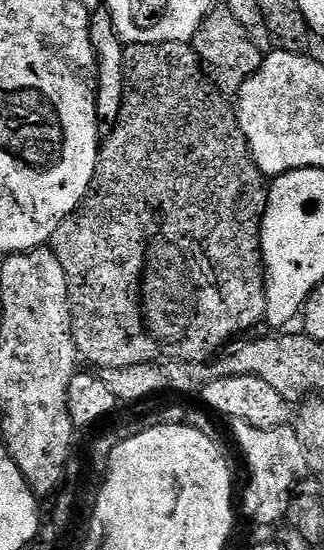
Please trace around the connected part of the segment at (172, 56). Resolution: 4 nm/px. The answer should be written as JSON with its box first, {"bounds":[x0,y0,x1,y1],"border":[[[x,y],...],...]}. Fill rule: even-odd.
{"bounds":[50,43,268,369],"border":[[[129,43],[124,49],[124,100],[122,101],[122,113],[118,113],[118,125],[114,125],[112,132],[103,140],[100,148],[100,160],[96,163],[96,175],[92,179],[92,188],[88,190],[88,195],[77,207],[76,211],[68,216],[62,225],[53,233],[50,246],[52,252],[62,261],[62,269],[66,269],[66,285],[68,286],[68,300],[70,309],[76,307],[76,333],[73,337],[80,339],[80,346],[76,348],[79,358],[88,363],[93,363],[96,369],[104,368],[128,368],[130,365],[144,364],[155,361],[177,361],[185,363],[207,362],[209,357],[215,356],[229,341],[243,336],[251,329],[255,323],[263,324],[266,313],[266,293],[264,292],[264,254],[260,248],[260,226],[264,220],[264,210],[268,204],[268,188],[266,176],[258,169],[254,161],[252,151],[248,148],[246,137],[242,133],[240,116],[238,111],[228,111],[229,107],[224,107],[229,96],[223,95],[211,79],[208,78],[200,59],[196,56],[196,51],[191,43]]]}

